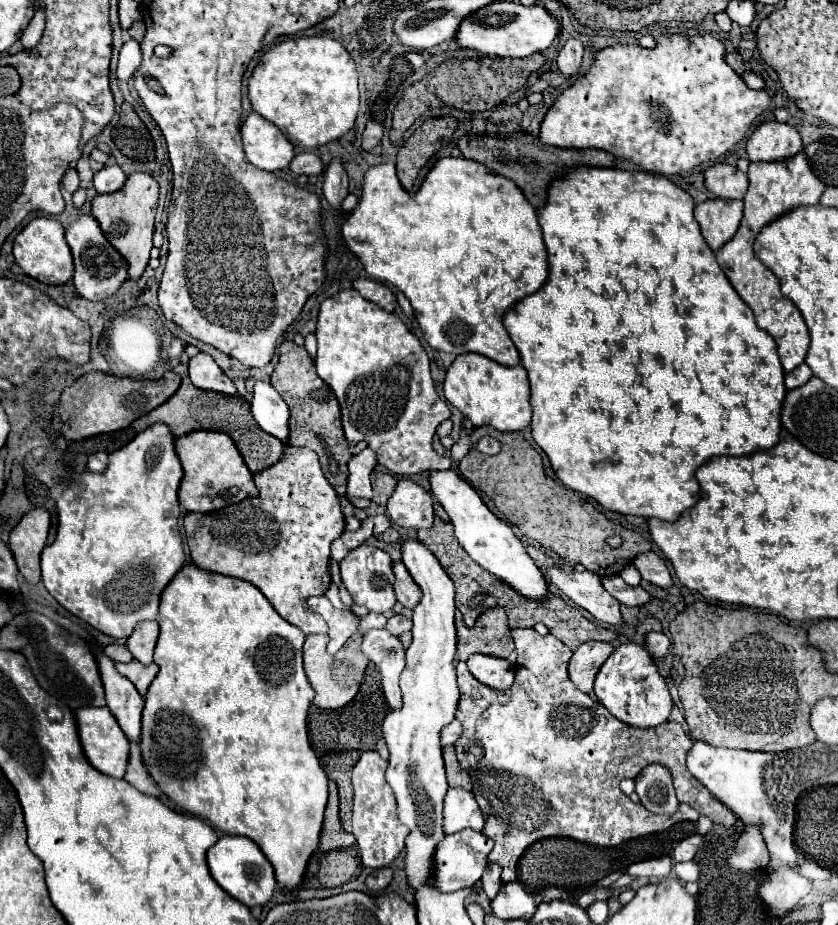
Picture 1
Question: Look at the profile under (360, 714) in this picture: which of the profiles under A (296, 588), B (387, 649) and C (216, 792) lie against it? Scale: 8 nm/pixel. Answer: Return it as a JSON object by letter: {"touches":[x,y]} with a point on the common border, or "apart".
{"A":"apart","B":{"touches":[380,685]},"C":{"touches":[308,733]}}

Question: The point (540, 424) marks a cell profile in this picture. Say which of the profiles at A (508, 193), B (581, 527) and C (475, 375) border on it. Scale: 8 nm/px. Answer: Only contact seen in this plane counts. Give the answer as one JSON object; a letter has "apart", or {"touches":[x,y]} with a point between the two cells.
{"A":{"touches":[531,293]},"B":{"touches":[579,493]},"C":{"touches":[530,392]}}

